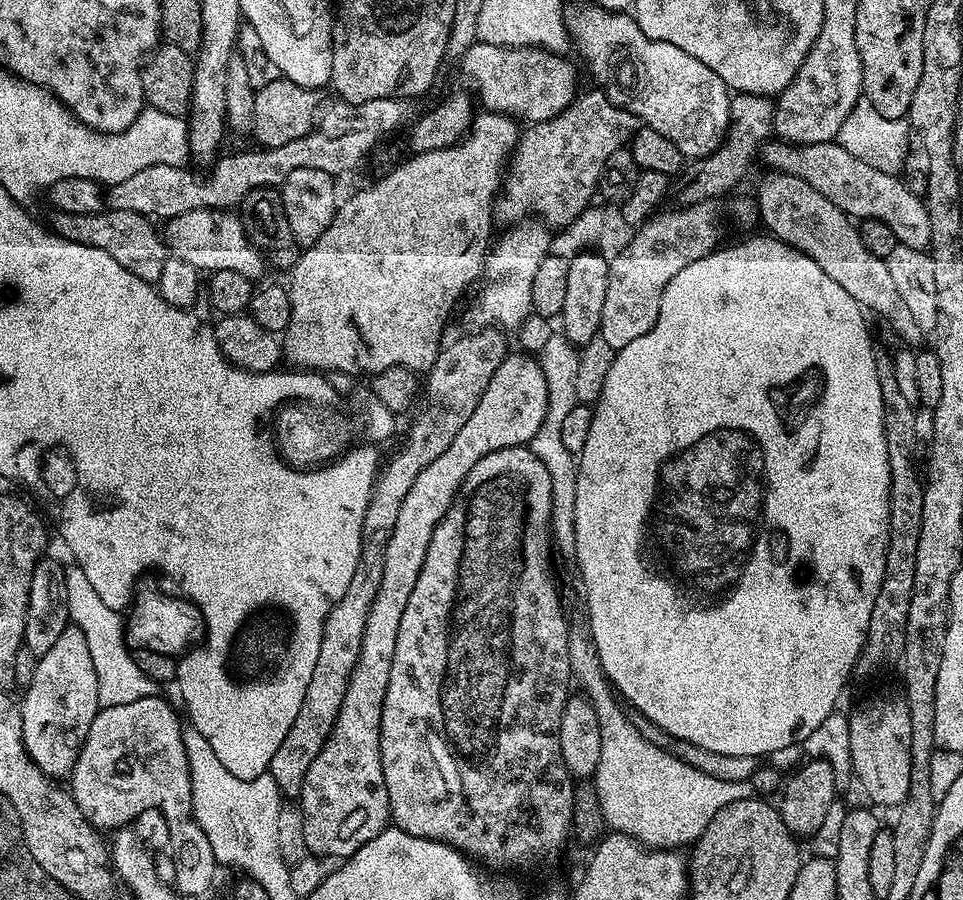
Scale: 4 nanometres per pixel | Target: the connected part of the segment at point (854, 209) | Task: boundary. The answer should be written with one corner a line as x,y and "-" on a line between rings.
831,140
817,144
772,143
765,143
762,148
762,158
764,154
771,171
802,178
802,182
814,186
822,198
830,198
830,202
834,202
834,206
850,218
886,222
896,241
901,244
914,250
930,249
930,216
924,201
899,180
899,175
874,170
874,166
862,162
862,158
854,158
850,150

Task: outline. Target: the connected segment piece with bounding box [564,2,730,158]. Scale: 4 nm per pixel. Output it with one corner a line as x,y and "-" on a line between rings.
595,2
576,4
567,9
564,22
571,47
580,51
581,58
588,63
589,74
596,79
595,87
604,93
607,100
625,108
641,125
658,130
658,134
666,134
685,158
709,156
723,144
724,133
728,131
730,89
718,74
714,74
714,70
710,70
710,66
706,66
706,62
686,54
686,50
678,50
678,46
670,42
646,38
635,15
627,11
610,12

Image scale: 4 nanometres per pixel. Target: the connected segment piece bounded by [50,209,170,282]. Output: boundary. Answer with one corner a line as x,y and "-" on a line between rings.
111,209
110,214
95,216
79,216
58,211
53,211
51,215
50,228
56,235
70,242
78,242
82,246
106,250
106,254
110,254
110,258
114,258
118,266
130,270
130,274
143,280
155,282
158,274
162,274
162,266
170,253
163,235
155,228
157,225
149,217
118,209

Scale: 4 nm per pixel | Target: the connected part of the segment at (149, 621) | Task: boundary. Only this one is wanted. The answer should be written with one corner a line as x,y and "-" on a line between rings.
140,584
140,596
136,596
136,612
130,613
124,625
124,640
130,649
141,648
144,652
156,652
152,654
160,658
179,657
195,649
205,635
202,614
192,612
188,604
176,604
176,600
160,596
160,592
152,588
152,584

